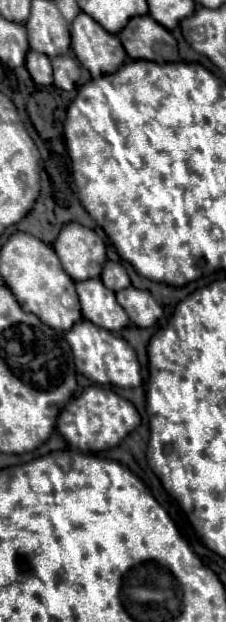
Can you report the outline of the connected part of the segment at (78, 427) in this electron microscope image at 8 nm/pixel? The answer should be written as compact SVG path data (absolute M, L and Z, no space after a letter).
M89 386L79 398L73 398L57 418L57 430L81 452L103 452L117 446L131 430L139 426L139 414L131 402L105 386Z

